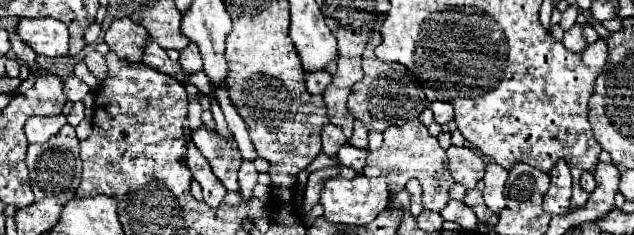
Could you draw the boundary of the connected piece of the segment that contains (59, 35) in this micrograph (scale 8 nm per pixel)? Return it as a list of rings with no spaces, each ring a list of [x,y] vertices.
[[[20,19],[18,35],[38,53],[46,57],[68,55],[68,29],[56,19]]]

